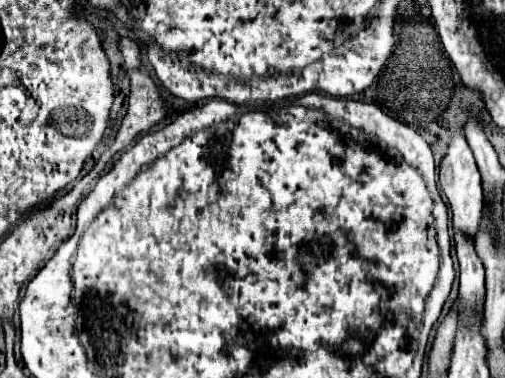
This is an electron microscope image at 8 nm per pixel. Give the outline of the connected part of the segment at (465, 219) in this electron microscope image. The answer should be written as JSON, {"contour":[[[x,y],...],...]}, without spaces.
{"contour":[[[455,130],[451,134],[447,152],[439,164],[439,184],[451,204],[453,226],[457,226],[459,230],[463,230],[465,234],[469,234],[473,238],[477,234],[477,218],[481,218],[481,194],[483,192],[481,192],[481,174],[479,174],[473,154],[471,154],[471,148],[465,140],[463,130]]]}

